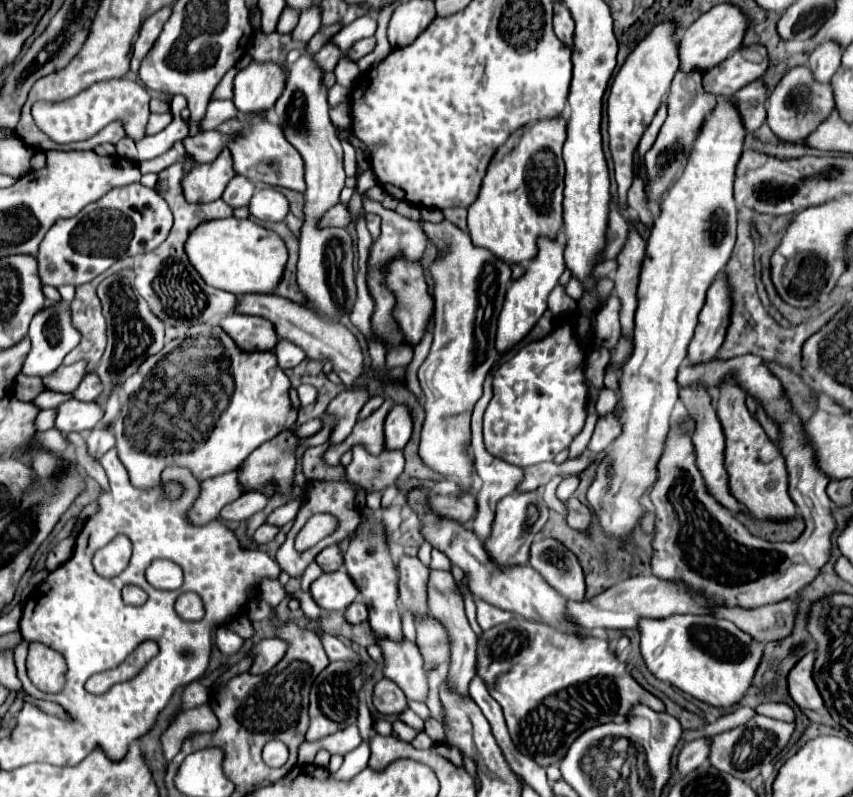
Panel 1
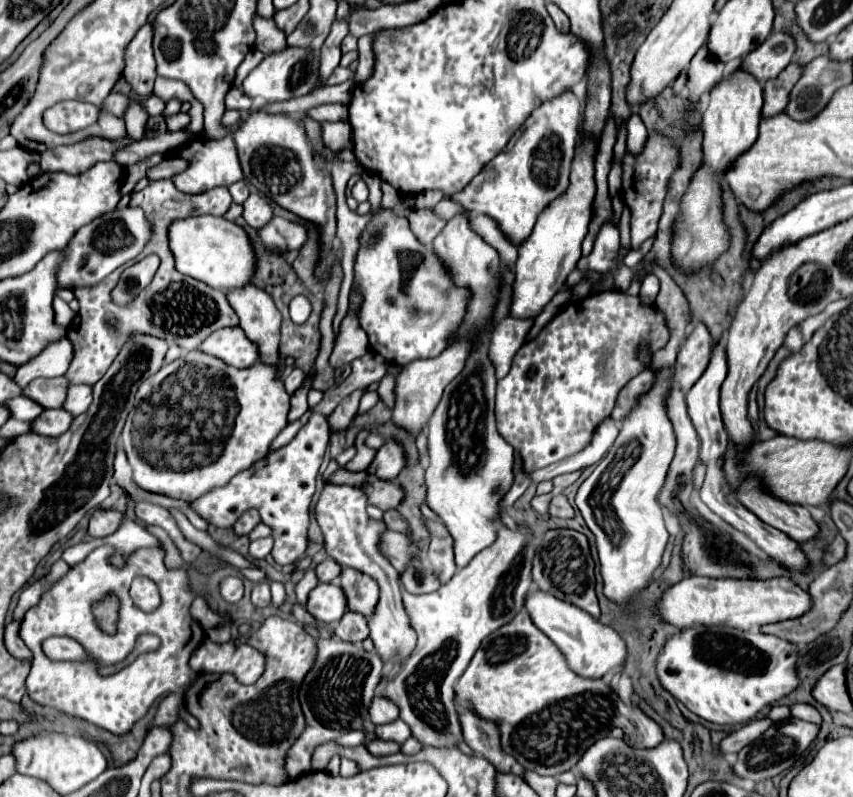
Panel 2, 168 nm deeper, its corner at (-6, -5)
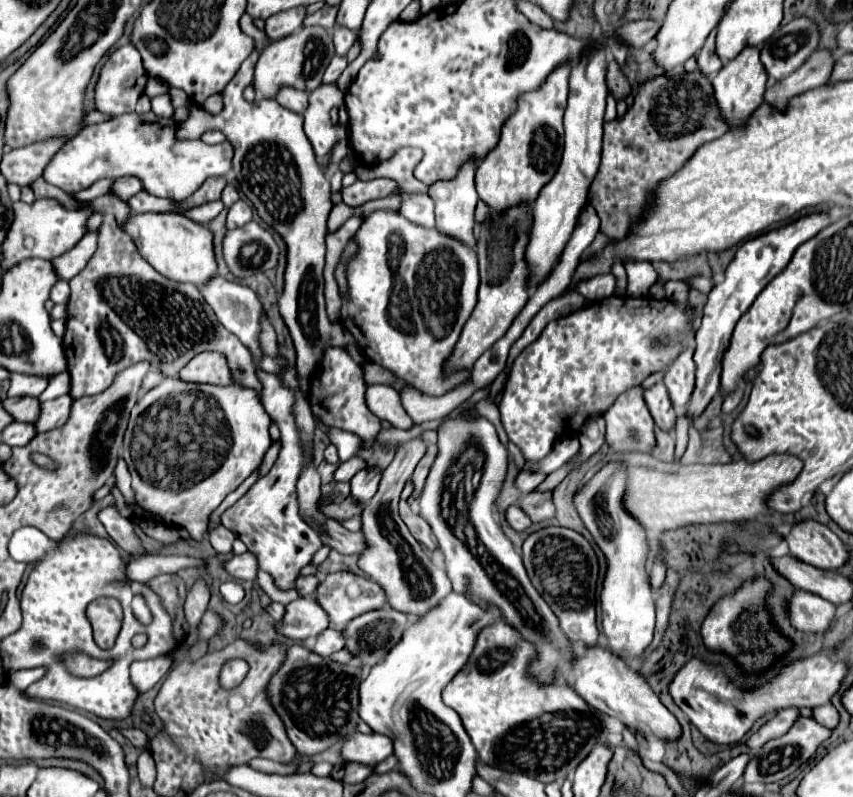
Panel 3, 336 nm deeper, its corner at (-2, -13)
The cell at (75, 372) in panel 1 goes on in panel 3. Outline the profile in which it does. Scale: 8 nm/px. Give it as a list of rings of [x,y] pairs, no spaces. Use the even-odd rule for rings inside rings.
[[[7,397],[3,399],[3,407],[15,417],[15,421],[27,421],[27,423],[39,419],[41,413],[41,403],[37,397]]]

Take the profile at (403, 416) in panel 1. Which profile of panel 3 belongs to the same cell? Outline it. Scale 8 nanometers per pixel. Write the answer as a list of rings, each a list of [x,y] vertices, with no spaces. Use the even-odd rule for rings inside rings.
[[[365,467],[363,471],[359,471],[353,479],[351,479],[351,495],[355,495],[355,499],[359,503],[369,501],[377,489],[379,489],[379,481],[381,481],[381,469],[379,467]]]

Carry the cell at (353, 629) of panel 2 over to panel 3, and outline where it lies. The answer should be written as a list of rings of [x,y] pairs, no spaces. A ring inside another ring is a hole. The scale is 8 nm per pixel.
[[[335,627],[325,629],[313,647],[313,651],[317,651],[319,655],[325,655],[325,657],[329,657],[341,649],[345,649],[345,633]]]

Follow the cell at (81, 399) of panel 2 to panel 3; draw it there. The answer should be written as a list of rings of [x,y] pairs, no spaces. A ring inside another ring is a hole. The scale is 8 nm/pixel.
[[[69,395],[41,403],[41,415],[35,421],[37,431],[43,433],[43,431],[49,431],[49,429],[55,429],[55,427],[63,427],[69,419],[71,403],[73,403],[73,399],[69,399]]]

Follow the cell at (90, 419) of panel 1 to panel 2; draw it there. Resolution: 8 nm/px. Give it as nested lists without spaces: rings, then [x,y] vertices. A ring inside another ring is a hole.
[[[47,409],[31,423],[33,423],[33,433],[57,437],[69,429],[71,421],[73,421],[73,417],[65,409]]]

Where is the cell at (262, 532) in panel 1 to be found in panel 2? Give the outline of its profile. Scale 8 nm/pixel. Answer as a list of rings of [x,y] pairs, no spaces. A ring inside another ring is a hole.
[[[265,537],[265,539],[257,539],[249,545],[249,555],[253,559],[265,559],[269,553],[271,553],[271,547],[273,547],[273,539],[271,537]]]

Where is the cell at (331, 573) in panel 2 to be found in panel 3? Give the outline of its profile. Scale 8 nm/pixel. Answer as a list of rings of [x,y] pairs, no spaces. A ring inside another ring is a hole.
[[[317,575],[299,577],[299,579],[295,581],[295,587],[297,587],[297,591],[299,591],[299,595],[301,595],[301,597],[315,595],[315,591],[317,591],[317,585],[319,585],[319,579],[317,579]]]

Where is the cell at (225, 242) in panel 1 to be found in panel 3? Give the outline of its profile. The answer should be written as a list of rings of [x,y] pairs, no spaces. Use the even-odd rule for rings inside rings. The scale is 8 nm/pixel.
[[[177,213],[133,215],[125,231],[129,231],[129,235],[135,239],[141,255],[145,255],[145,259],[149,259],[149,263],[167,279],[203,287],[209,283],[209,279],[217,275],[213,233],[205,225],[195,223],[185,215],[177,215]]]

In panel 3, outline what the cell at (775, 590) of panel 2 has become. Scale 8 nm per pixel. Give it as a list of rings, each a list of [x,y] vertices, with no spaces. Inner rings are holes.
[[[795,589],[787,597],[787,615],[791,625],[797,631],[823,635],[831,627],[835,613],[837,613],[837,607],[833,603],[801,589]]]

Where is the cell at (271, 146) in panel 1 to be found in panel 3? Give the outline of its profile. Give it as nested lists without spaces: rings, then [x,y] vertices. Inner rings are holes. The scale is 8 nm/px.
[[[253,51],[229,81],[223,91],[225,109],[219,115],[207,115],[201,107],[189,105],[191,115],[177,127],[177,139],[199,139],[203,131],[219,129],[233,145],[233,175],[239,181],[241,191],[255,205],[259,217],[287,243],[285,291],[279,297],[279,309],[297,349],[295,369],[301,377],[311,377],[327,347],[345,347],[353,343],[349,331],[339,323],[331,323],[325,311],[323,267],[327,217],[333,209],[331,189],[329,179],[323,175],[315,159],[315,151],[303,131],[303,115],[281,107],[273,99],[261,99],[257,103],[247,103],[243,99],[243,89],[253,81],[257,59],[259,53]]]

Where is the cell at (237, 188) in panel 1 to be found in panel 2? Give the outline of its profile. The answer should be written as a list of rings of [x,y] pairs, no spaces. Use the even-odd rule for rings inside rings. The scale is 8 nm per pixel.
[[[237,181],[229,187],[229,193],[233,197],[235,203],[243,203],[247,197],[249,197],[249,189],[247,189],[247,183],[245,181]]]

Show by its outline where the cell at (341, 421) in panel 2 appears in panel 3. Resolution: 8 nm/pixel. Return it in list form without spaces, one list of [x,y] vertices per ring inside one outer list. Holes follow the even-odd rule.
[[[373,363],[363,365],[363,375],[365,375],[367,385],[377,385],[377,383],[393,385],[393,381],[395,381],[395,375],[391,371],[385,371],[383,367],[377,367]]]

